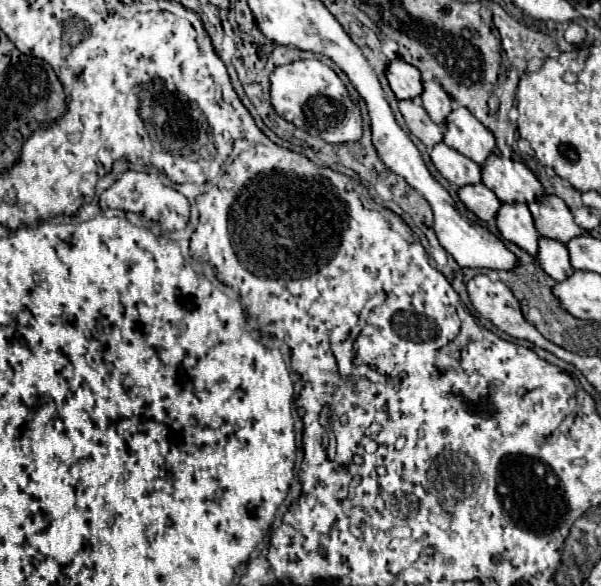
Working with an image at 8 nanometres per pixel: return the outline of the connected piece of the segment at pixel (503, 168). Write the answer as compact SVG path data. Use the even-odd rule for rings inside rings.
M491 156L487 160L483 166L483 184L507 204L533 204L545 196L543 184L523 162L507 160L503 156Z

